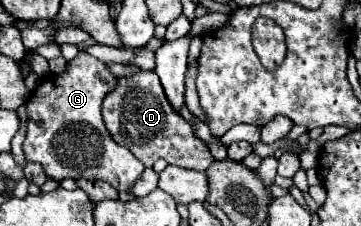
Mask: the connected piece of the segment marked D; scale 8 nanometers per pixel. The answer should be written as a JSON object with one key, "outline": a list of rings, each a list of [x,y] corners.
{"outline":[[[142,71],[132,77],[122,77],[116,91],[112,91],[102,105],[104,123],[118,145],[128,147],[146,167],[152,167],[158,159],[166,159],[168,165],[206,171],[214,161],[208,145],[200,141],[190,123],[172,107],[154,71]]]}

